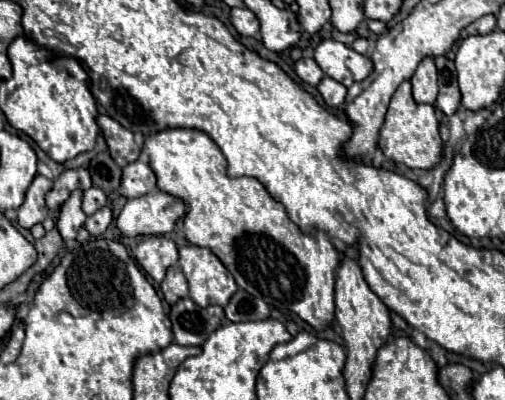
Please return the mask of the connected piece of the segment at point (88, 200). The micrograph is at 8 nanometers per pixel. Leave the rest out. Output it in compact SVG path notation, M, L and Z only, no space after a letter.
M91 186L89 190L83 192L83 212L85 212L87 216L91 216L91 214L95 214L97 210L101 210L105 204L107 204L107 196L105 196L99 188Z

